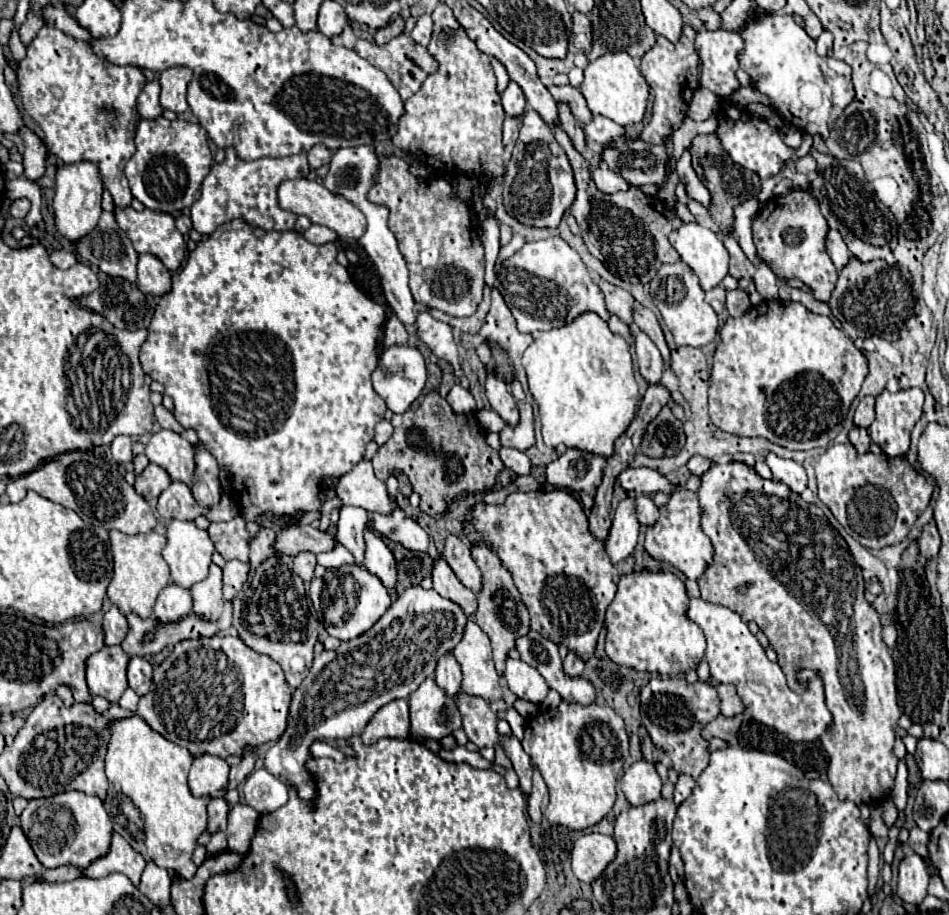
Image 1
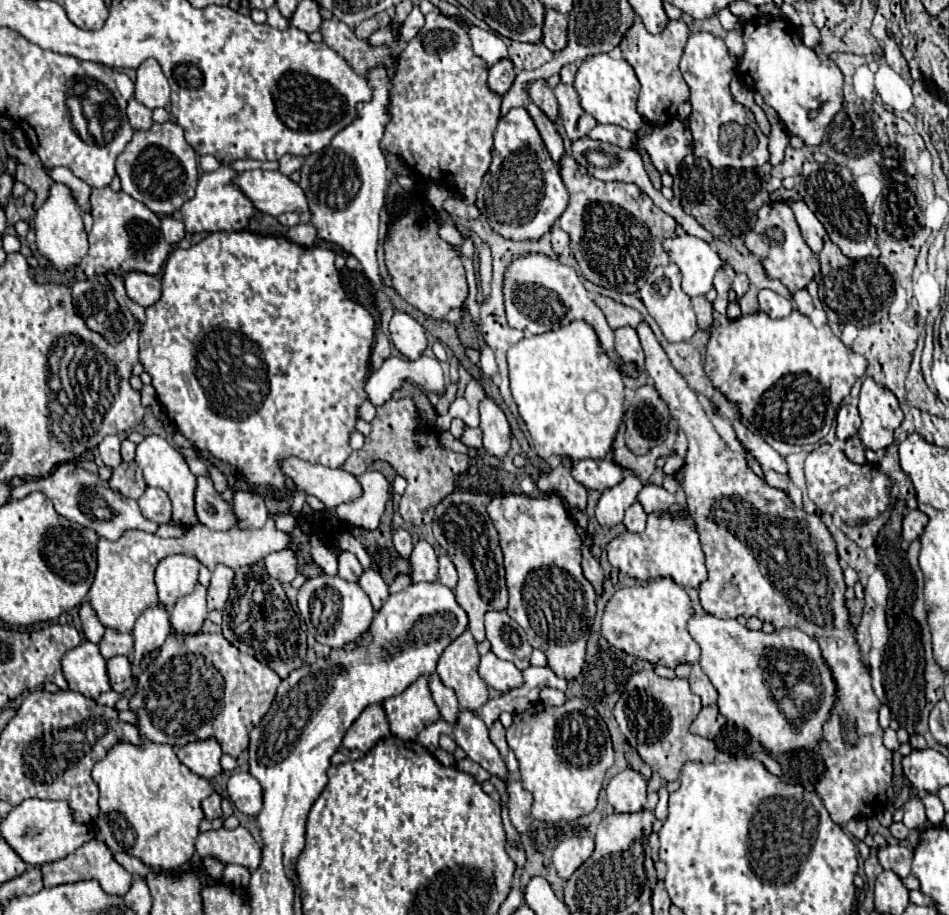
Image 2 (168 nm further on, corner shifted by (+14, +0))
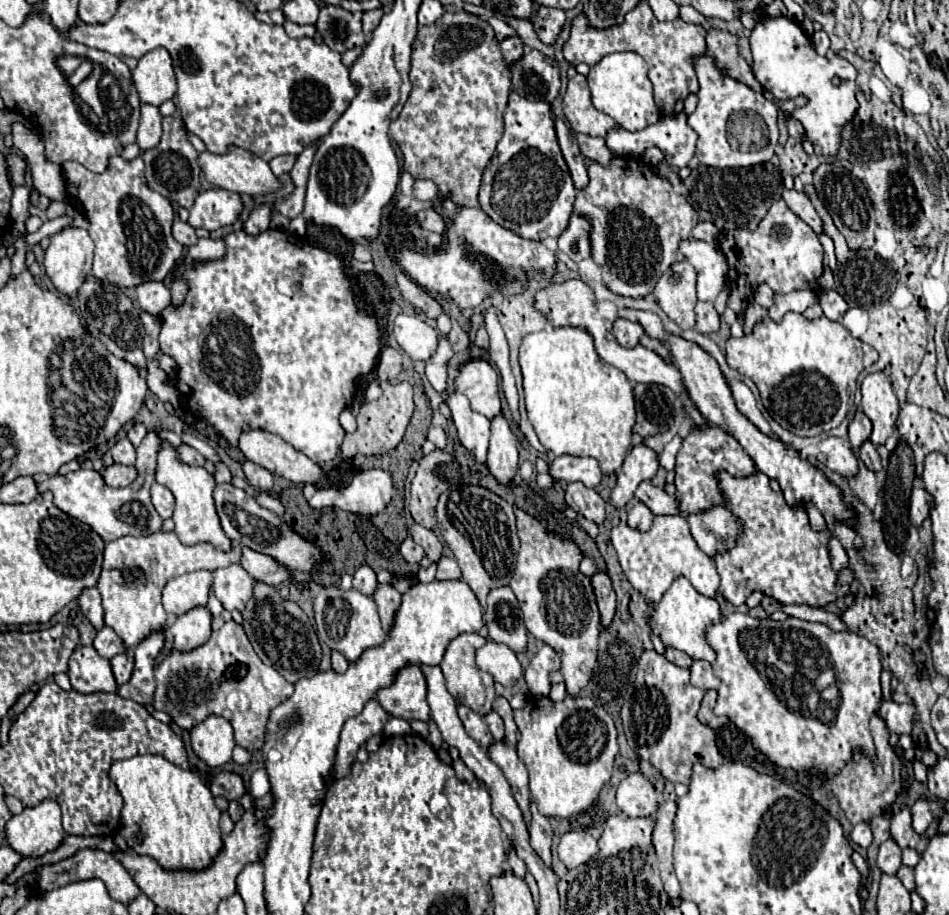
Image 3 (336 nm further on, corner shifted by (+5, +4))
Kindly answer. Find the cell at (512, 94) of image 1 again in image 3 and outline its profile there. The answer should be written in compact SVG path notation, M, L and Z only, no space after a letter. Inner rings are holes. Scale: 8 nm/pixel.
M515 35L515 37L505 37L501 41L501 51L503 51L503 57L507 61L507 65L511 65L513 61L521 59L521 53L523 53L523 41Z

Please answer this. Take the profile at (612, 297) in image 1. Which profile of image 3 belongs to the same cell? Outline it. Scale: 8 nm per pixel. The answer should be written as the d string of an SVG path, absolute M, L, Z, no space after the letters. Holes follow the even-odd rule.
M621 309L619 317L625 317L629 321L639 323L649 337L655 337L661 343L665 343L665 329L663 329L663 323L657 317L657 313L653 313L653 311L635 311L635 309Z

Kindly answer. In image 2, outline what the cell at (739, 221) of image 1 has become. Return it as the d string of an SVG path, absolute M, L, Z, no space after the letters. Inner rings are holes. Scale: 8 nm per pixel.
M736 273L736 279L734 279L731 288L735 291L738 297L742 297L750 286L749 279L744 273Z

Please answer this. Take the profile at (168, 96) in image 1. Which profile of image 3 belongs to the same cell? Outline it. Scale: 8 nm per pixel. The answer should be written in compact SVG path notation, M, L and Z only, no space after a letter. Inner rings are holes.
M163 47L145 53L139 59L137 67L131 71L131 79L139 93L141 103L159 107L163 101L171 99L177 91L173 61L169 51Z

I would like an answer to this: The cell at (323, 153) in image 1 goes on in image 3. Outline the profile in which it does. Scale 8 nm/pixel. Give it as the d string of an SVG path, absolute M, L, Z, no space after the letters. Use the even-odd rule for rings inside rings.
M281 155L281 157L275 157L273 161L269 161L269 167L279 177L283 173L289 173L291 167L293 167L293 163L295 163L295 157L293 155Z

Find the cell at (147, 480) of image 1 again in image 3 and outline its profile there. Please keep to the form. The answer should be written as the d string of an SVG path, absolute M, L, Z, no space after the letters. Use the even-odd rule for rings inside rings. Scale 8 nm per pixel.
M113 463L113 465L105 467L105 471L101 475L109 487L127 487L137 477L137 471L135 471L135 467Z

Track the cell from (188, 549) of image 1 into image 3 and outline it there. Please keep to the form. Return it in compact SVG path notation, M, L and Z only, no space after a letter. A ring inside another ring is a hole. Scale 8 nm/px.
M193 571L175 577L163 591L163 607L171 617L179 617L197 605L207 605L213 585L211 571Z

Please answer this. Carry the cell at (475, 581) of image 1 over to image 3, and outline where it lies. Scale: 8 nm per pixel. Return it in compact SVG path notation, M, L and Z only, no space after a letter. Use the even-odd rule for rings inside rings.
M441 557L437 561L435 579L461 579L461 569L459 569L457 561L451 557Z

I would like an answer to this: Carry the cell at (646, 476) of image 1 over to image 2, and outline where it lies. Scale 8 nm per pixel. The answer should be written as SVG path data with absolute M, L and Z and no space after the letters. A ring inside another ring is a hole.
M594 459L574 461L572 475L586 489L598 489L598 491L604 491L604 489L624 481L624 469L618 467L610 459L608 461L604 461L604 459L600 459L600 461L594 461Z

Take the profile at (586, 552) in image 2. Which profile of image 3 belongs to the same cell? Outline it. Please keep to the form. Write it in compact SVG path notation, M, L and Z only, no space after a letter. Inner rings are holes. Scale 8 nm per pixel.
M595 573L591 577L591 583L597 597L599 613L601 613L601 629L605 629L611 625L613 615L615 615L615 591L607 573Z

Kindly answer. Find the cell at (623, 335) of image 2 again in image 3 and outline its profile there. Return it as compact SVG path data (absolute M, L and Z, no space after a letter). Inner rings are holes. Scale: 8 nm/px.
M615 319L613 321L613 335L615 335L617 343L623 347L635 347L643 333L645 331L637 323L631 323L627 319Z

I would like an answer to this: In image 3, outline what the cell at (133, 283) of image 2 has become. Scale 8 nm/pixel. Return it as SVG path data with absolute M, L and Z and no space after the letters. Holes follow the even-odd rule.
M153 281L141 283L135 291L137 291L137 303L141 311L147 311L155 317L159 317L163 309L171 305L171 293L163 283L153 283Z

